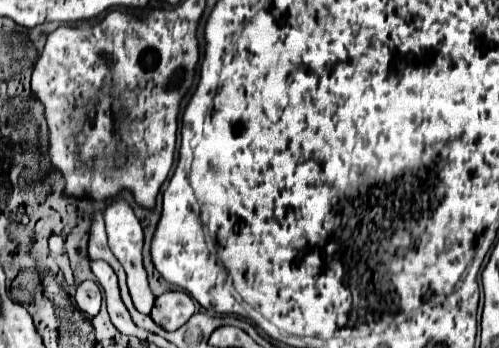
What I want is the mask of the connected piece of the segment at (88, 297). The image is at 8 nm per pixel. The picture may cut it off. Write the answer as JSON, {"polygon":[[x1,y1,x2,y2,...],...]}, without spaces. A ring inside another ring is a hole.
{"polygon":[[92,280,80,282,76,288,76,294,74,294,74,302,80,312,84,312,88,316,96,316,100,310,100,302,102,302,102,292,100,292,98,284]]}

